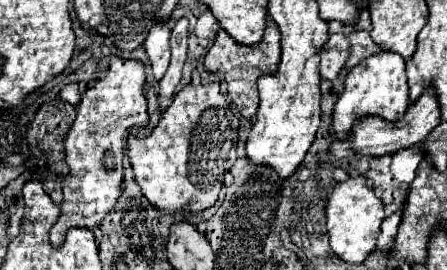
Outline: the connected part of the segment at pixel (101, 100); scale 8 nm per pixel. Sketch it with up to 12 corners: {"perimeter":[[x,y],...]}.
{"perimeter":[[112,56],[66,136],[62,214],[94,230],[122,194],[122,156],[148,124],[144,64]]}

